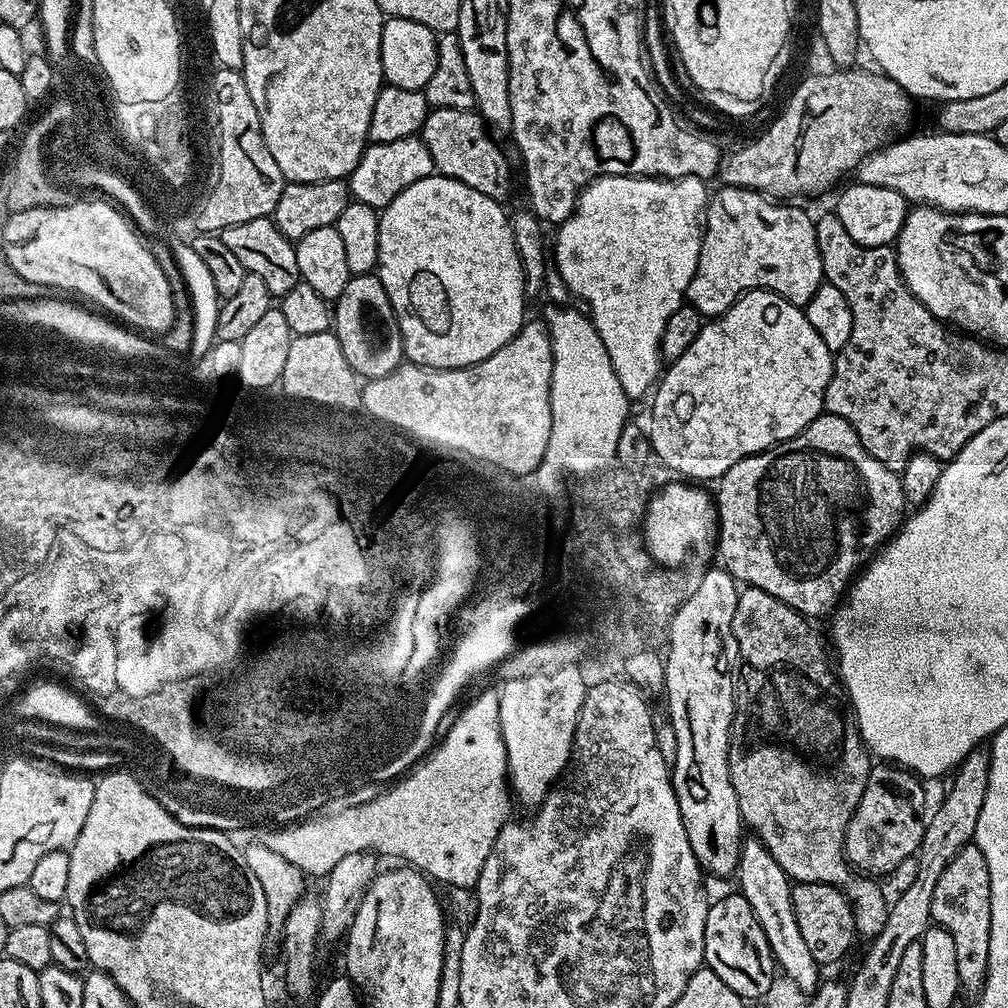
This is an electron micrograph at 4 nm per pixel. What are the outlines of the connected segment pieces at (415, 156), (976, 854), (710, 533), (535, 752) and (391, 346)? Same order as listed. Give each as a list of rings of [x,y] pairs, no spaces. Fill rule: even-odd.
[[[419,135],[398,138],[394,142],[369,143],[358,166],[354,166],[352,175],[347,177],[348,190],[352,200],[383,210],[402,194],[402,190],[406,190],[406,186],[414,186],[414,182],[433,175],[433,172],[430,150],[426,150],[426,142]]]
[[[975,842],[968,844],[942,870],[942,878],[938,878],[938,887],[934,890],[934,898],[930,901],[930,914],[935,927],[946,930],[954,942],[954,950],[958,957],[958,978],[960,991],[966,997],[979,997],[984,989],[988,963],[990,962],[990,870],[986,866],[986,858],[982,858],[982,850]]]
[[[675,480],[657,489],[648,503],[642,521],[642,535],[646,545],[651,545],[651,551],[662,556],[663,567],[676,570],[687,564],[690,568],[704,570],[715,557],[719,543],[719,516],[715,499],[700,488],[703,487]],[[654,536],[660,542],[653,544]]]
[[[556,666],[551,670],[535,673],[533,677],[503,681],[499,689],[500,729],[502,742],[506,746],[510,792],[517,805],[525,804],[529,810],[539,808],[553,784],[563,775],[564,769],[572,758],[572,743],[585,691],[586,687],[575,666],[568,666],[568,668]]]
[[[349,276],[346,290],[334,301],[334,331],[346,362],[365,381],[390,374],[405,359],[402,334],[380,277]]]

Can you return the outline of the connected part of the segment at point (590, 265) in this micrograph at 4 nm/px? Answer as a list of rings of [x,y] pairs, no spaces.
[[[598,176],[580,191],[576,200],[576,208],[566,218],[563,224],[555,229],[556,256],[554,252],[554,272],[560,275],[560,280],[580,300],[588,303],[587,315],[592,317],[592,324],[598,330],[598,338],[602,338],[602,346],[606,346],[606,354],[610,354],[610,366],[614,366],[614,374],[618,374],[618,382],[622,382],[622,390],[629,401],[636,402],[639,396],[647,397],[655,389],[662,375],[662,357],[660,354],[660,339],[666,330],[666,322],[670,322],[670,314],[685,303],[686,293],[690,286],[690,278],[696,273],[696,258],[700,254],[702,239],[702,221],[708,210],[710,188],[705,181],[697,176],[683,176],[677,180],[665,180],[658,176]]]

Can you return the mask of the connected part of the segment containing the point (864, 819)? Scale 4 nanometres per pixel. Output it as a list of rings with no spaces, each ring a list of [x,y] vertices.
[[[887,762],[877,763],[870,770],[866,790],[862,790],[862,798],[850,818],[850,826],[846,826],[844,839],[844,856],[857,873],[873,878],[887,877],[898,866],[898,862],[906,862],[906,858],[919,852],[926,823],[924,788],[920,784],[923,784],[921,777],[909,772],[907,768],[898,768]]]

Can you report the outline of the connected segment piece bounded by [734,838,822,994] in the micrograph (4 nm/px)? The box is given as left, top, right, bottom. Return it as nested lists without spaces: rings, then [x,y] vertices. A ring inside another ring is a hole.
[[[748,838],[740,845],[740,861],[734,876],[740,879],[739,895],[750,902],[750,910],[754,918],[758,918],[758,926],[762,926],[766,934],[766,942],[770,942],[770,950],[779,971],[796,982],[802,993],[815,993],[822,980],[822,968],[814,954],[810,954],[810,946],[806,946],[806,941],[802,939],[802,930],[798,930],[798,918],[794,918],[792,906],[793,881],[789,880],[788,873],[778,866],[778,862],[774,862],[774,854],[766,850],[761,840]]]

